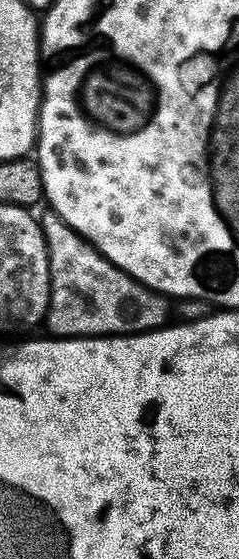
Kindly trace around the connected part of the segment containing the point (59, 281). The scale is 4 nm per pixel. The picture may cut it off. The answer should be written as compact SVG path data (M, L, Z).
M47 211L41 217L49 255L49 303L45 326L52 338L118 337L149 333L168 324L168 298L121 271L93 243L89 243L61 215Z

